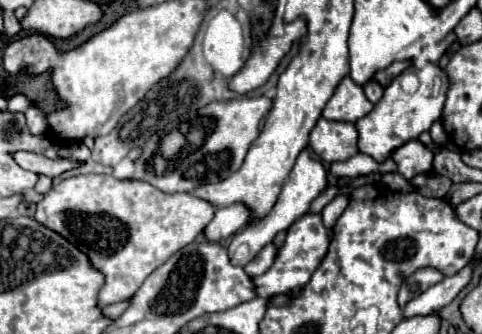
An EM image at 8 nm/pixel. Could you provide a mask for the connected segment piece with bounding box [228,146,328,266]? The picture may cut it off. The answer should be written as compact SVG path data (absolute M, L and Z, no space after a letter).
M306 146L306 148L298 154L292 172L288 174L286 182L282 184L282 190L280 190L280 196L278 196L274 208L272 208L264 218L260 218L256 224L246 226L244 230L240 230L240 232L232 238L232 242L230 242L230 246L228 246L228 256L230 256L232 264L236 264L236 266L246 266L248 260L252 260L268 242L272 242L278 232L288 230L288 228L292 226L292 222L296 222L300 216L304 216L304 214L308 212L310 204L312 204L320 194L324 194L326 190L328 190L328 172L326 172L324 164L322 164L316 156L312 156L312 150Z

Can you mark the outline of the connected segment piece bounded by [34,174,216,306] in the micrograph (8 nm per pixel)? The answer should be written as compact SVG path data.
M104 174L72 176L52 186L38 202L34 218L46 228L68 238L86 252L92 264L106 274L100 306L136 294L140 284L174 252L188 246L214 218L216 206L192 194L166 194L144 180L118 180Z

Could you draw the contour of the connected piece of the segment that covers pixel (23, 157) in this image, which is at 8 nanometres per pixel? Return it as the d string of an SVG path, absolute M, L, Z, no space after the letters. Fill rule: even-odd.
M16 152L16 162L26 170L32 170L36 174L44 174L44 176L50 176L50 178L56 178L62 172L68 172L68 170L78 168L78 166L84 164L84 162L72 160L72 158L52 160L52 158L40 156L40 154L32 154L32 152Z

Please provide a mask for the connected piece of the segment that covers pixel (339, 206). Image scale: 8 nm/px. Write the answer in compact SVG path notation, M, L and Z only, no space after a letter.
M338 194L338 196L334 196L334 198L324 206L322 216L324 216L324 226L326 226L328 230L332 230L336 218L342 214L342 210L346 208L346 204L348 204L348 196L346 196L346 194Z

